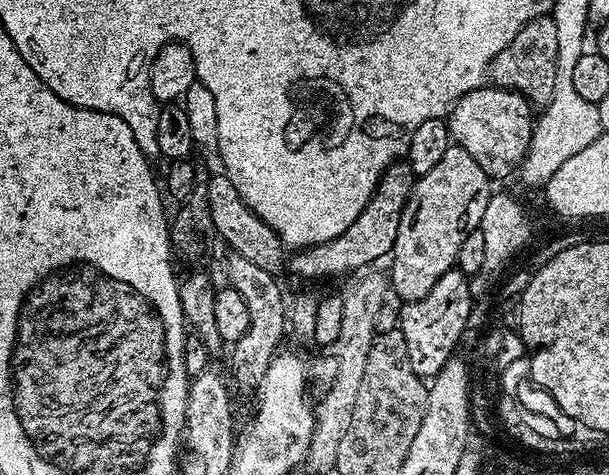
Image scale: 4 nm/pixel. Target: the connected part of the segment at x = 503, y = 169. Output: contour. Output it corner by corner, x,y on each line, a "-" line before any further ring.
485,84
459,98
448,111
446,121
453,143
470,152
482,172
486,172
489,179
496,180
506,177
511,170
513,173
526,156
534,125
534,107
513,90

